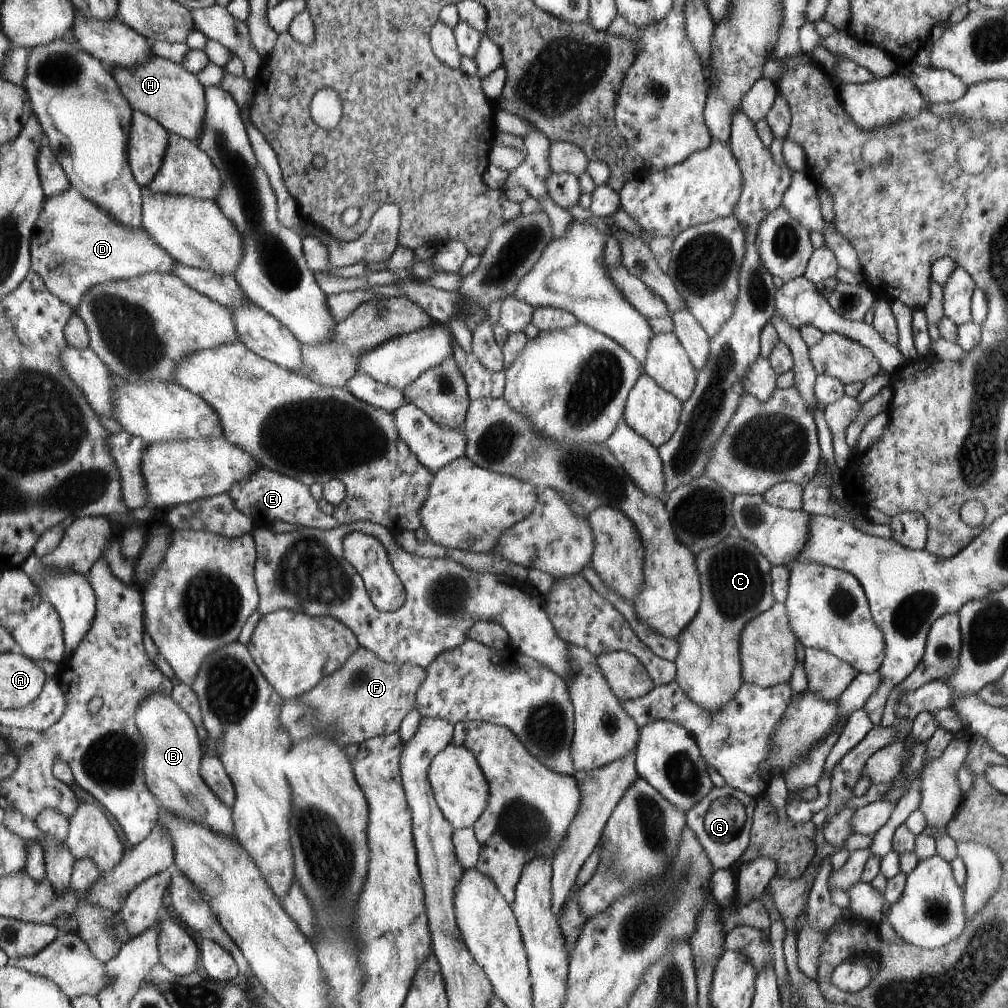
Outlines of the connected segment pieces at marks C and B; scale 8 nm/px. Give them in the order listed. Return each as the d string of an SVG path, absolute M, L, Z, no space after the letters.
M733 533L717 545L695 555L701 584L701 603L696 616L675 638L679 652L675 659L679 687L696 705L719 711L740 688L740 633L744 625L775 603L771 587L771 564L740 534Z
M157 692L140 700L135 721L144 743L144 780L161 808L172 811L179 817L192 819L208 827L213 833L220 833L235 840L232 809L206 786L200 776L204 750L190 717L170 695Z

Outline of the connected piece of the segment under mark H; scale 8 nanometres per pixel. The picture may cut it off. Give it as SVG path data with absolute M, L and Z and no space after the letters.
M152 54L139 65L114 67L110 72L134 111L139 110L152 117L169 134L174 133L194 142L202 135L206 112L205 92L196 75L190 74L181 64Z

